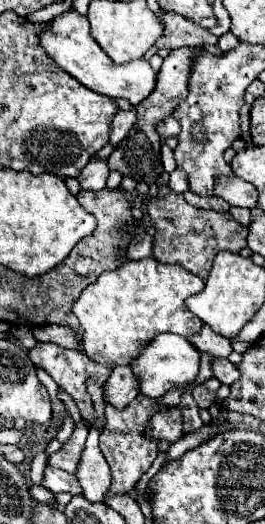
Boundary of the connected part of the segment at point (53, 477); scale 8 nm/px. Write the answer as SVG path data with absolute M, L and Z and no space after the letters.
M46 468L46 476L44 476L42 486L46 486L54 494L58 494L58 492L70 492L72 496L82 494L78 478L70 472L64 472L58 468Z

